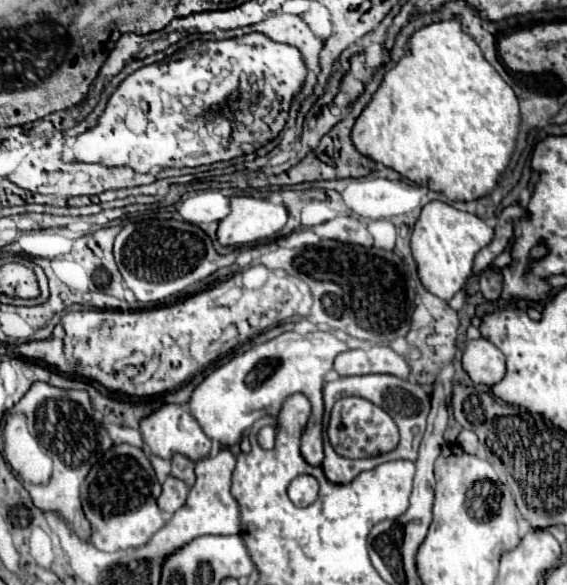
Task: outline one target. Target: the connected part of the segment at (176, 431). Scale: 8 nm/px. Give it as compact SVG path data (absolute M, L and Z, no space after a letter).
M163 405L159 411L151 413L141 421L141 437L153 455L161 459L171 459L175 453L187 455L193 463L205 459L211 449L211 439L203 433L197 419L189 413L185 405Z

